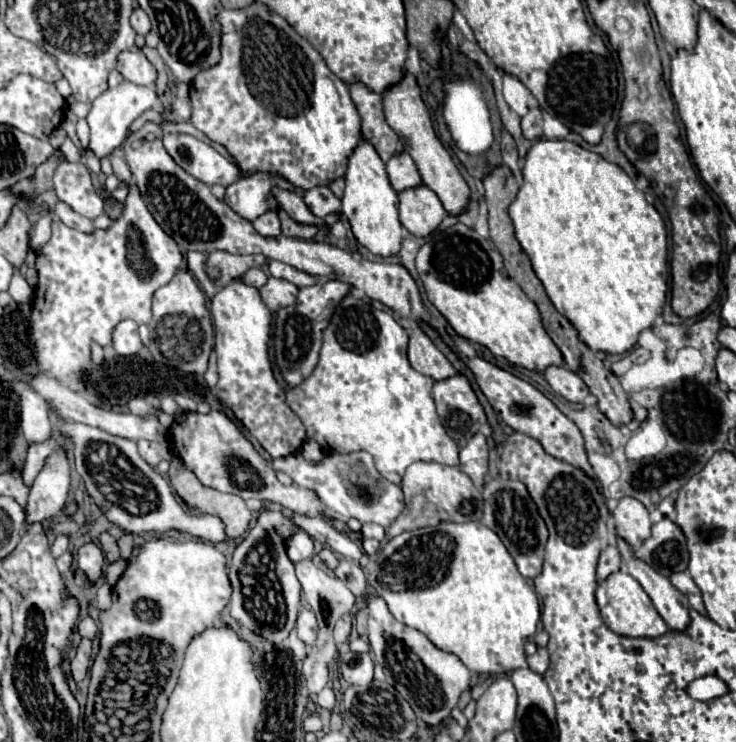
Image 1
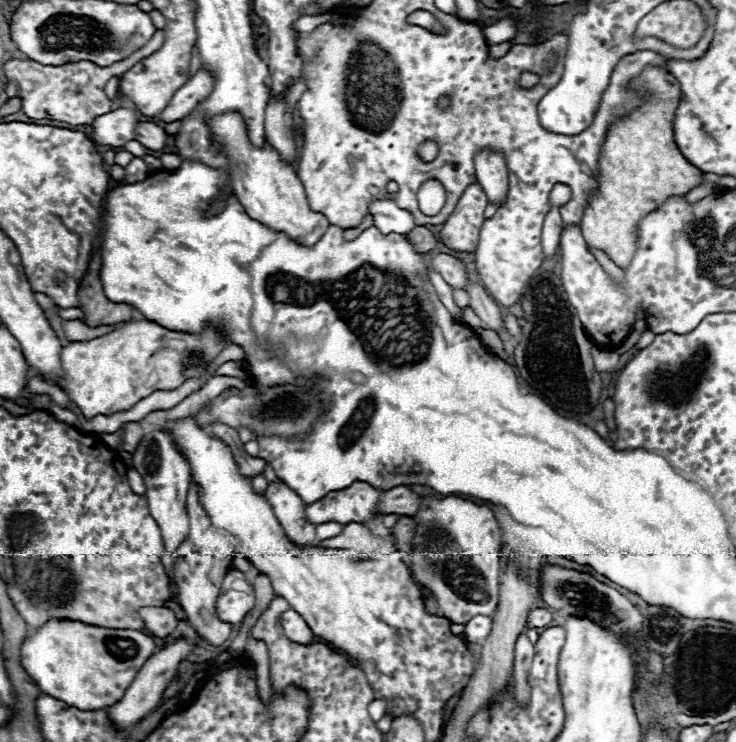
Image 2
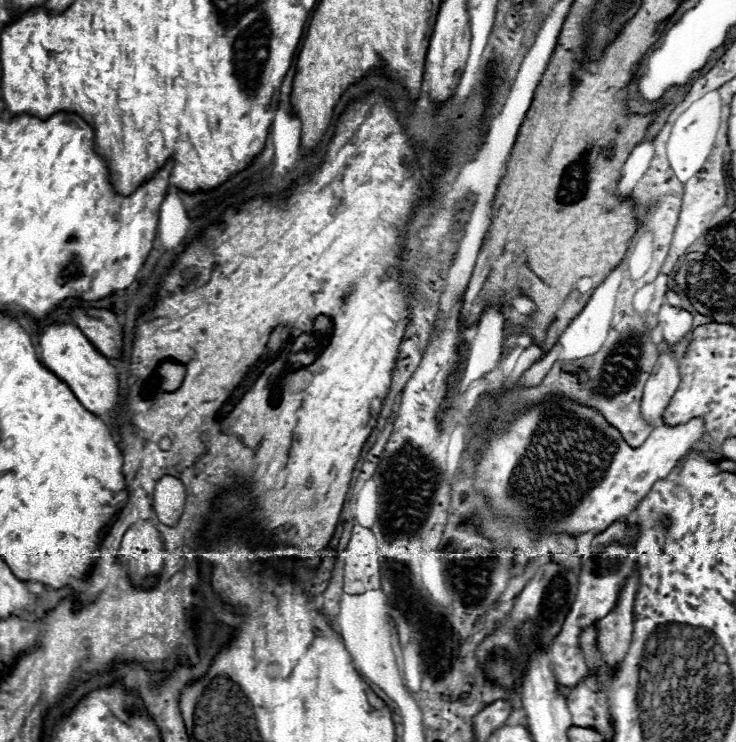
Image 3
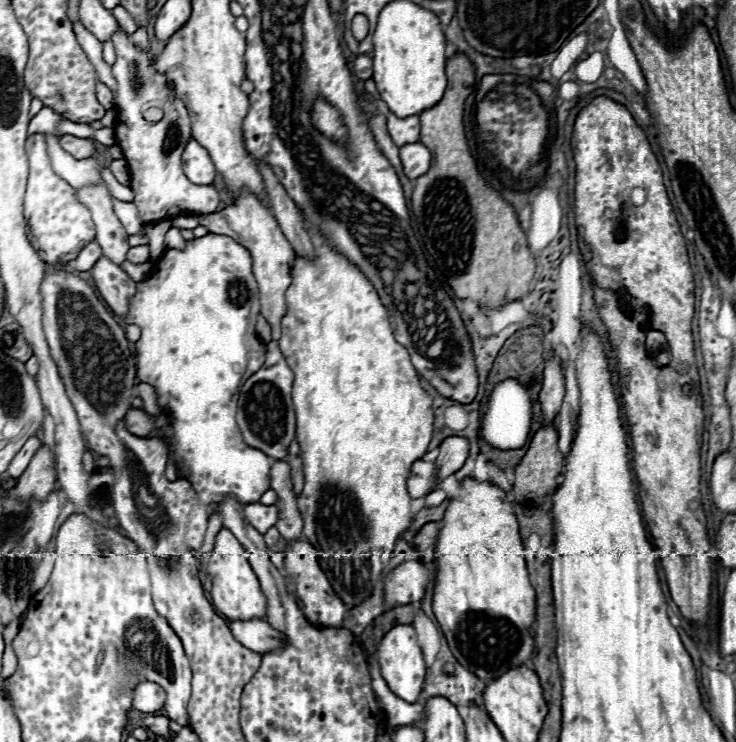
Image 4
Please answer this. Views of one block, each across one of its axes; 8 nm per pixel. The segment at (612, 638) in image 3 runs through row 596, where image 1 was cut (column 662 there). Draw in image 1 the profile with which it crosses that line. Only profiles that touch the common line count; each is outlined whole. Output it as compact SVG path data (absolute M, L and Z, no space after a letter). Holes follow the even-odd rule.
M614 572L604 582L600 582L598 594L596 594L596 602L598 602L600 614L602 614L604 622L606 622L606 626L612 632L620 634L620 636L658 638L658 636L662 636L662 634L668 632L666 622L662 620L662 616L654 608L652 600L644 592L644 588L630 574L626 574L626 572Z

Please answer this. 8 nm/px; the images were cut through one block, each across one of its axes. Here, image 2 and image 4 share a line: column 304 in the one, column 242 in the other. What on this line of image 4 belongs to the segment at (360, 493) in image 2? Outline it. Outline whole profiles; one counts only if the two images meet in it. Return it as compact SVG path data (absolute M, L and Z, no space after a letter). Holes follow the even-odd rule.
M254 502L254 504L246 504L244 510L244 520L256 528L260 534L266 534L278 520L278 510L276 506L266 506L266 504L260 504L260 502Z

